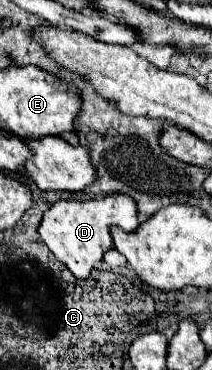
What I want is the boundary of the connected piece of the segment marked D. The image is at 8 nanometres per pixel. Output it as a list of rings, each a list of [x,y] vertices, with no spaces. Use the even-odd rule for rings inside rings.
[[[113,194],[107,198],[89,198],[89,200],[59,200],[55,202],[41,220],[39,234],[45,246],[61,260],[77,278],[89,278],[97,262],[103,260],[103,254],[113,248],[111,226],[117,224],[123,230],[137,230],[137,204],[131,196]]]

